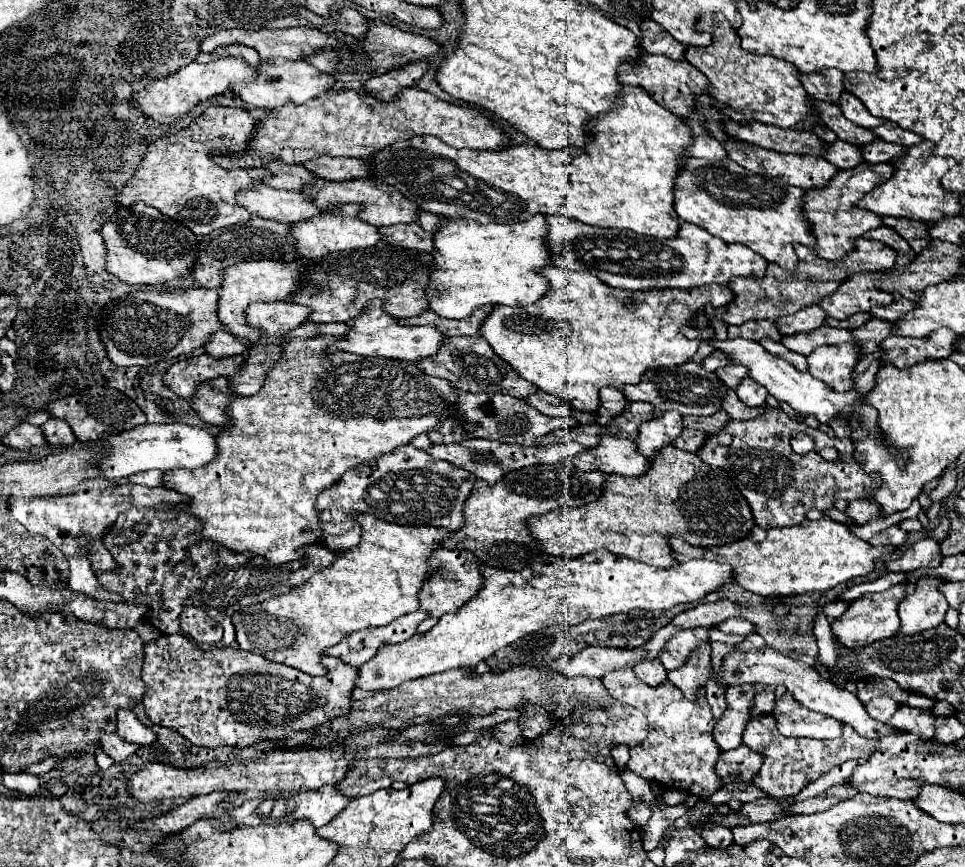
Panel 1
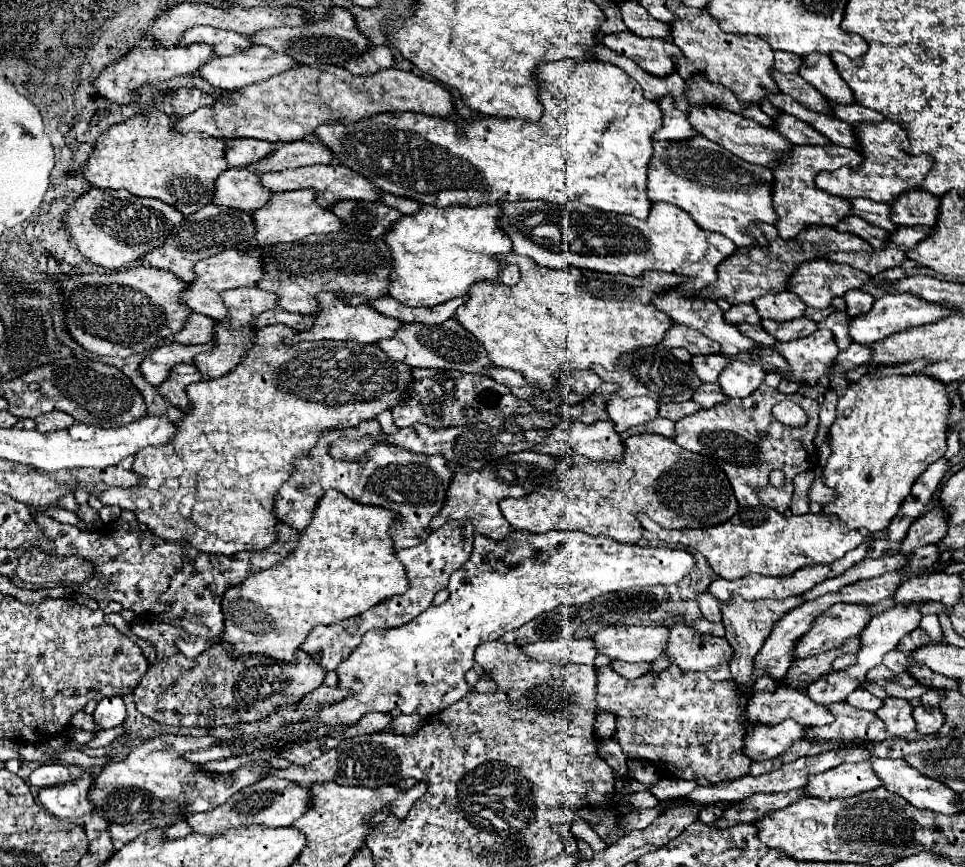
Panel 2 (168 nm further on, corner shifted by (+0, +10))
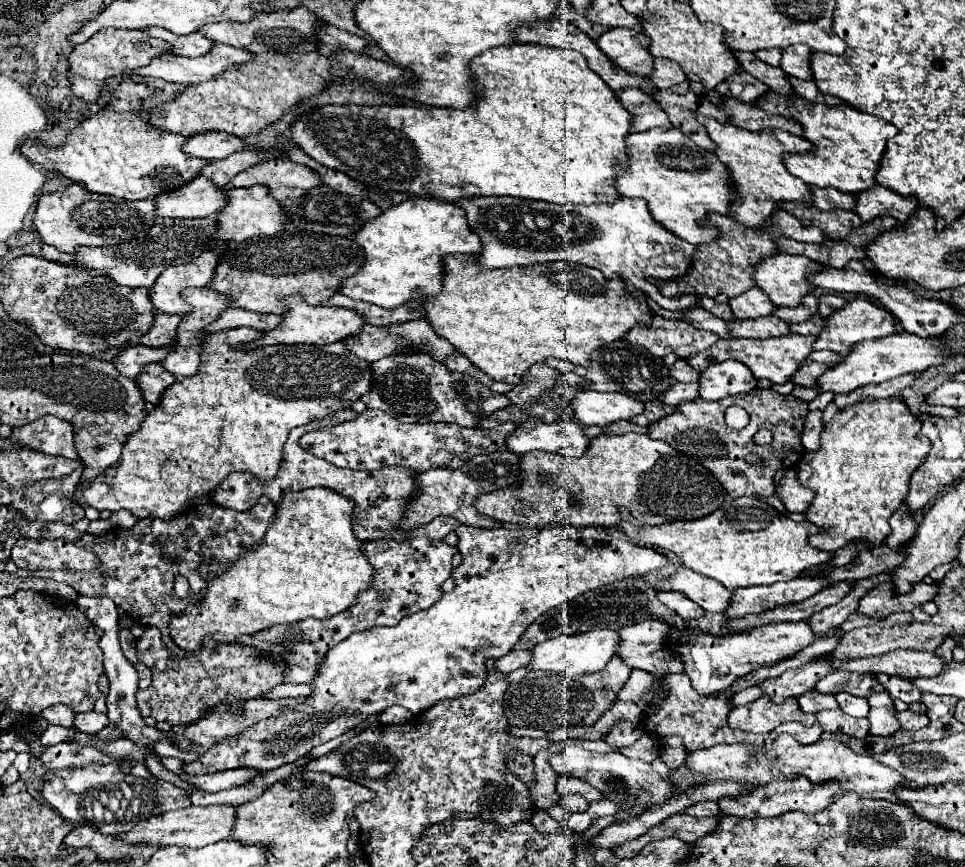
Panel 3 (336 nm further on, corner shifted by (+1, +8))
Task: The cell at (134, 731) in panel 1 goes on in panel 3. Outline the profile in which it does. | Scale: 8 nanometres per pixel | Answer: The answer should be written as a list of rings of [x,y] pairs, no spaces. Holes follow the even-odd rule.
[[[91,711],[91,713],[79,713],[75,717],[75,727],[79,731],[83,731],[83,733],[91,733],[93,735],[93,733],[101,731],[105,725],[107,725],[107,715],[105,713]]]

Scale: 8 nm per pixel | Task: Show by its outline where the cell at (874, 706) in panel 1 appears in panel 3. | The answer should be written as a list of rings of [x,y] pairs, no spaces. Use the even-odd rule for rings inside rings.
[[[837,693],[837,703],[839,707],[847,713],[847,715],[853,715],[853,717],[867,717],[869,713],[869,703],[863,699],[863,697],[853,697],[849,693]]]

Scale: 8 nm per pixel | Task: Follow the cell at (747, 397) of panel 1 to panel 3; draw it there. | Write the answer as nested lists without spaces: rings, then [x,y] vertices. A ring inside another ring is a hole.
[[[723,361],[717,365],[709,365],[701,373],[701,397],[707,401],[719,401],[725,397],[733,397],[739,393],[749,393],[757,387],[757,379],[745,365],[739,361]]]

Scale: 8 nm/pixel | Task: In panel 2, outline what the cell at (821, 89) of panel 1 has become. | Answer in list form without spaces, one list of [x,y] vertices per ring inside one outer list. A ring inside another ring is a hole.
[[[776,51],[776,55],[774,55],[774,67],[778,71],[796,73],[800,65],[802,65],[802,57],[798,57],[798,55],[792,55],[792,53],[786,53],[786,51]]]

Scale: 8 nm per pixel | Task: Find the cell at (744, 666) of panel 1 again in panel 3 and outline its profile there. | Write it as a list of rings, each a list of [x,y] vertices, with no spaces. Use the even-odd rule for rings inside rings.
[[[647,619],[643,623],[637,625],[629,625],[621,629],[621,647],[619,647],[619,655],[637,669],[645,669],[653,675],[657,673],[681,673],[681,661],[677,661],[677,657],[673,657],[673,653],[669,653],[669,649],[665,649],[665,641],[669,641],[669,633],[671,627],[665,621],[659,619]]]

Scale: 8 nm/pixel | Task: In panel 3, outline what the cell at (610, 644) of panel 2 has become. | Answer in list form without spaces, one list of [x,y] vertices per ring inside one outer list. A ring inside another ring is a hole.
[[[593,629],[583,635],[561,635],[549,641],[543,641],[533,649],[533,661],[529,663],[531,669],[555,671],[555,673],[593,673],[603,669],[615,655],[617,655],[617,631],[611,629]]]

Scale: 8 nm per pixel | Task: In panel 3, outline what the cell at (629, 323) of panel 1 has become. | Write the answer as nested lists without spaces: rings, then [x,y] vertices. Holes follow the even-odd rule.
[[[475,255],[445,257],[443,291],[437,297],[425,301],[427,319],[437,335],[449,339],[469,361],[495,381],[519,385],[527,369],[535,363],[545,363],[549,357],[571,361],[573,365],[589,367],[589,353],[611,341],[621,341],[637,325],[649,325],[653,311],[645,301],[633,297],[627,291],[623,277],[605,279],[597,269],[577,263],[539,263],[529,267],[503,267],[489,269],[479,265]]]

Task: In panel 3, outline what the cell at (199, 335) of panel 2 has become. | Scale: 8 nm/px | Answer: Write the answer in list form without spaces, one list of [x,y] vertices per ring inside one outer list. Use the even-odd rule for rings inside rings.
[[[155,313],[153,327],[149,329],[149,333],[141,337],[141,343],[147,347],[173,347],[179,323],[181,323],[181,315]]]

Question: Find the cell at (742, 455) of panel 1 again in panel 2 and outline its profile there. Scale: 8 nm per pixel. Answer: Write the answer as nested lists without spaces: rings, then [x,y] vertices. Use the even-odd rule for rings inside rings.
[[[762,383],[746,399],[728,399],[710,409],[700,409],[698,413],[682,417],[680,421],[676,421],[676,433],[672,441],[682,449],[702,453],[716,461],[726,473],[734,489],[734,495],[742,507],[752,507],[758,501],[768,507],[774,507],[778,513],[786,513],[790,509],[792,499],[792,479],[798,473],[816,467],[816,445],[812,441],[816,437],[816,429],[818,429],[816,399],[802,397],[800,393],[784,395],[778,389]],[[782,399],[790,399],[804,409],[804,413],[808,415],[808,423],[804,427],[790,427],[774,419],[772,407]],[[758,431],[768,431],[768,437],[760,439]],[[774,469],[780,469],[784,473],[784,487],[770,485],[768,475]],[[754,487],[760,487],[762,491],[756,493]]]

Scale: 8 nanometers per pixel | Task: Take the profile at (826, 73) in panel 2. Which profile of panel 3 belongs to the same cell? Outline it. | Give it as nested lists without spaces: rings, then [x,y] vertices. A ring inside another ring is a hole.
[[[791,45],[783,51],[781,69],[791,77],[797,77],[803,81],[813,81],[809,55],[811,55],[811,49],[807,45]]]

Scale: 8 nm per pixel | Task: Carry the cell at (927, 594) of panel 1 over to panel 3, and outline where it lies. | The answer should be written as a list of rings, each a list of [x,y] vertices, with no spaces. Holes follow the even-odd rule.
[[[815,689],[803,693],[797,701],[799,701],[803,713],[819,713],[819,711],[823,711],[823,709],[837,709],[837,707],[839,707],[837,701],[835,701],[835,695],[817,693]]]

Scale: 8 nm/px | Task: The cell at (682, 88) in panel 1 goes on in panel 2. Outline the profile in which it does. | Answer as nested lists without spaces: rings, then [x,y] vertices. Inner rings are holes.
[[[632,31],[604,35],[604,45],[612,51],[626,55],[634,63],[638,63],[644,71],[664,77],[674,71],[674,63],[670,55],[680,57],[678,47],[668,39],[652,39],[652,37],[638,37]]]

